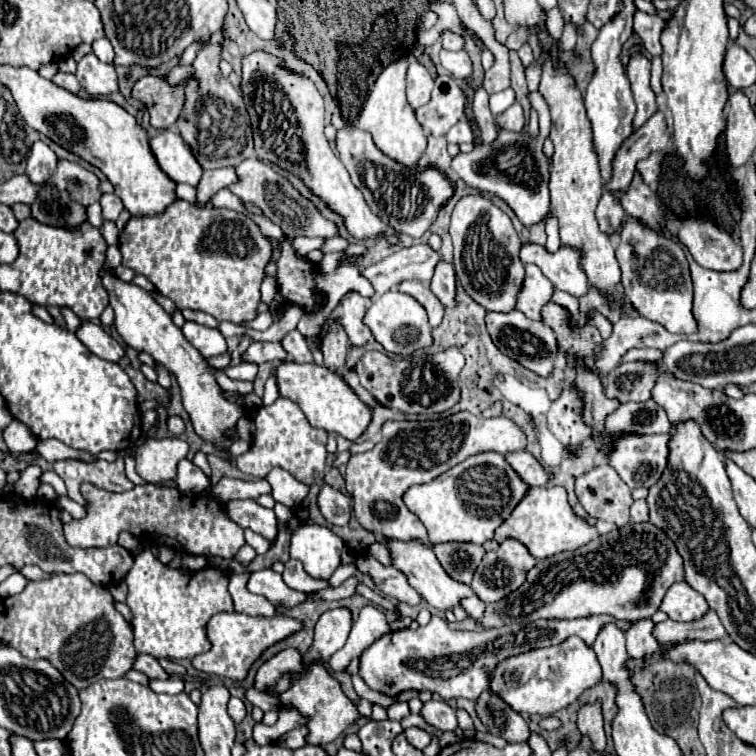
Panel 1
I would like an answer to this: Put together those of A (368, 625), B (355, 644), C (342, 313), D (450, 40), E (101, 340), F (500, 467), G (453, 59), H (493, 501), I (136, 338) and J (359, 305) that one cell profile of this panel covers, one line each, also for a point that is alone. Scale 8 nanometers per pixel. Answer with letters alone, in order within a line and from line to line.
A B
C J
D
E
F H
G
I

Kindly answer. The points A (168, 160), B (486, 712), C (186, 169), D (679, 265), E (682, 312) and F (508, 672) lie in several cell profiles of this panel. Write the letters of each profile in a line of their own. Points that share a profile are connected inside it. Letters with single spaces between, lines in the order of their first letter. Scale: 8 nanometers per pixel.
A C
B
D E
F

